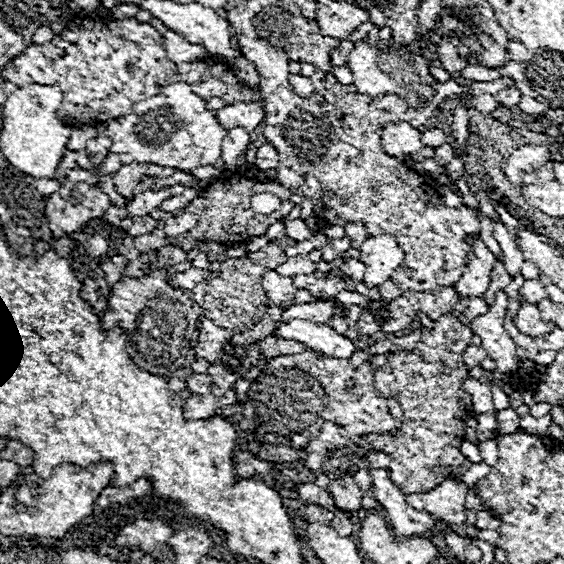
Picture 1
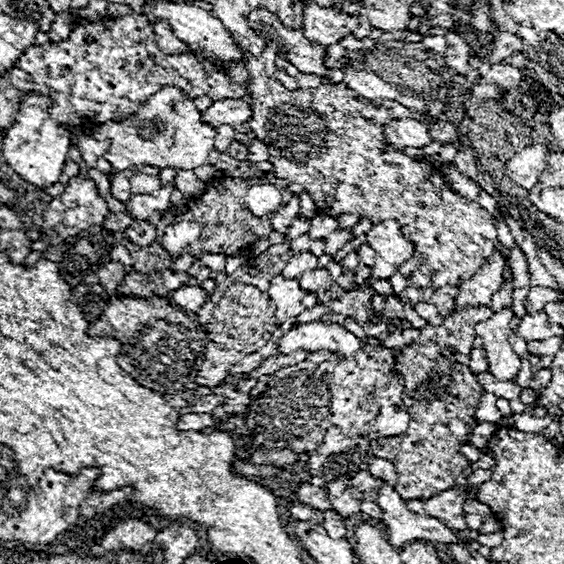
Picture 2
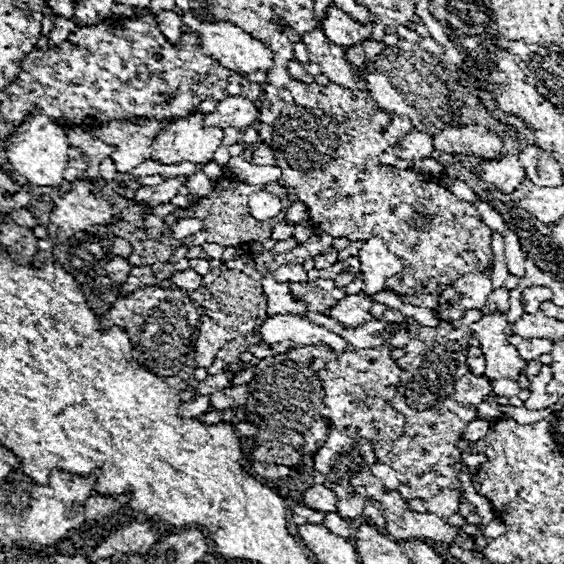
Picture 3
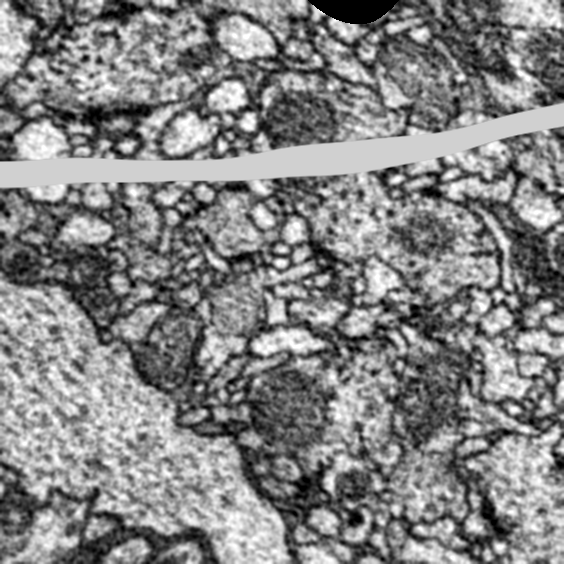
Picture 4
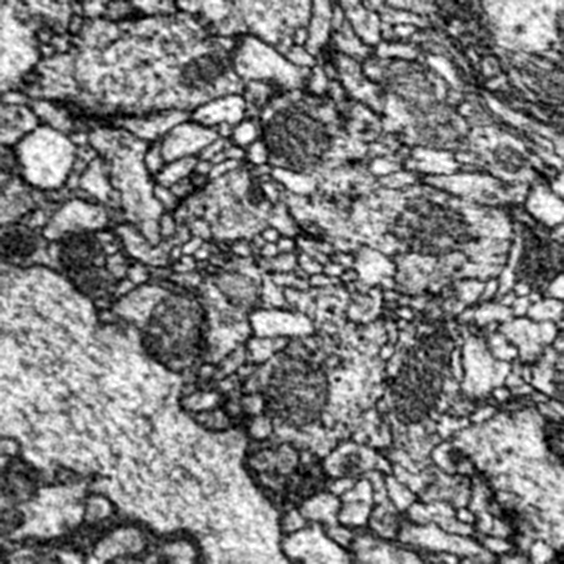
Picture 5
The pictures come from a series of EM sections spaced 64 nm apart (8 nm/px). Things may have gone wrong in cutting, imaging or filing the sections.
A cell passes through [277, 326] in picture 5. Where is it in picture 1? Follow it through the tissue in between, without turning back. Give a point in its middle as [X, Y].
[320, 338]

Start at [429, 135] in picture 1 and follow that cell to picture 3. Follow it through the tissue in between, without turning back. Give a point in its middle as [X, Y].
[462, 140]

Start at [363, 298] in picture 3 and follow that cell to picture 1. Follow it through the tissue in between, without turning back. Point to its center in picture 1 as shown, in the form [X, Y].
[323, 312]

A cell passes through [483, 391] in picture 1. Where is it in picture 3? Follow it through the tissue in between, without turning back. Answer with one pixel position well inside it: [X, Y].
[489, 410]

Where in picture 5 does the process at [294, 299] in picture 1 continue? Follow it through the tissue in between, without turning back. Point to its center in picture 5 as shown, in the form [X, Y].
[274, 296]

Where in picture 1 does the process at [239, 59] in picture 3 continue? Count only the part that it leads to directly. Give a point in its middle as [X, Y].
[200, 26]

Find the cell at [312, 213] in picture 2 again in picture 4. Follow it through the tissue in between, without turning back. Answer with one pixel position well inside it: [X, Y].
[302, 253]

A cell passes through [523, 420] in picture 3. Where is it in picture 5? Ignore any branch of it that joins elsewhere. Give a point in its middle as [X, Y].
[421, 382]

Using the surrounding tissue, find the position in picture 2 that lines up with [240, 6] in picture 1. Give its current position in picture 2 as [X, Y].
[228, 3]

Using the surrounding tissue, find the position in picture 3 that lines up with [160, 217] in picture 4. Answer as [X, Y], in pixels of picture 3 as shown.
[159, 208]

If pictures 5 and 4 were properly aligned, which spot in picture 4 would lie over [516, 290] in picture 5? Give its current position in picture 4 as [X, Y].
[523, 303]

